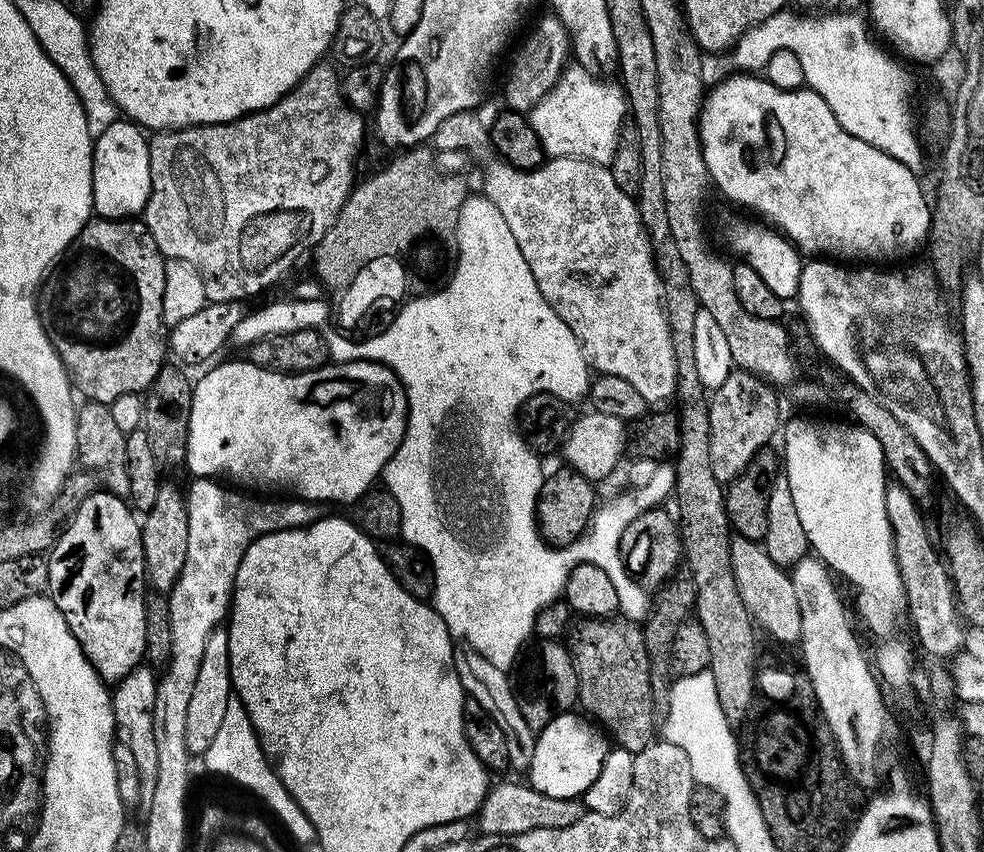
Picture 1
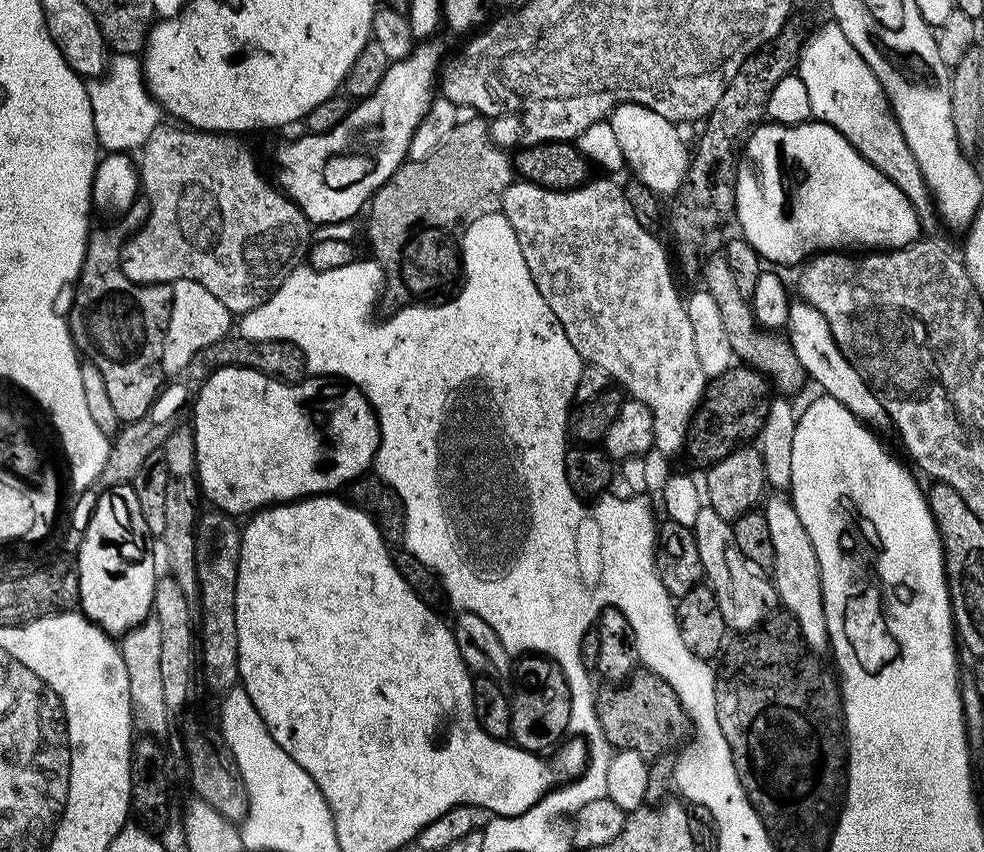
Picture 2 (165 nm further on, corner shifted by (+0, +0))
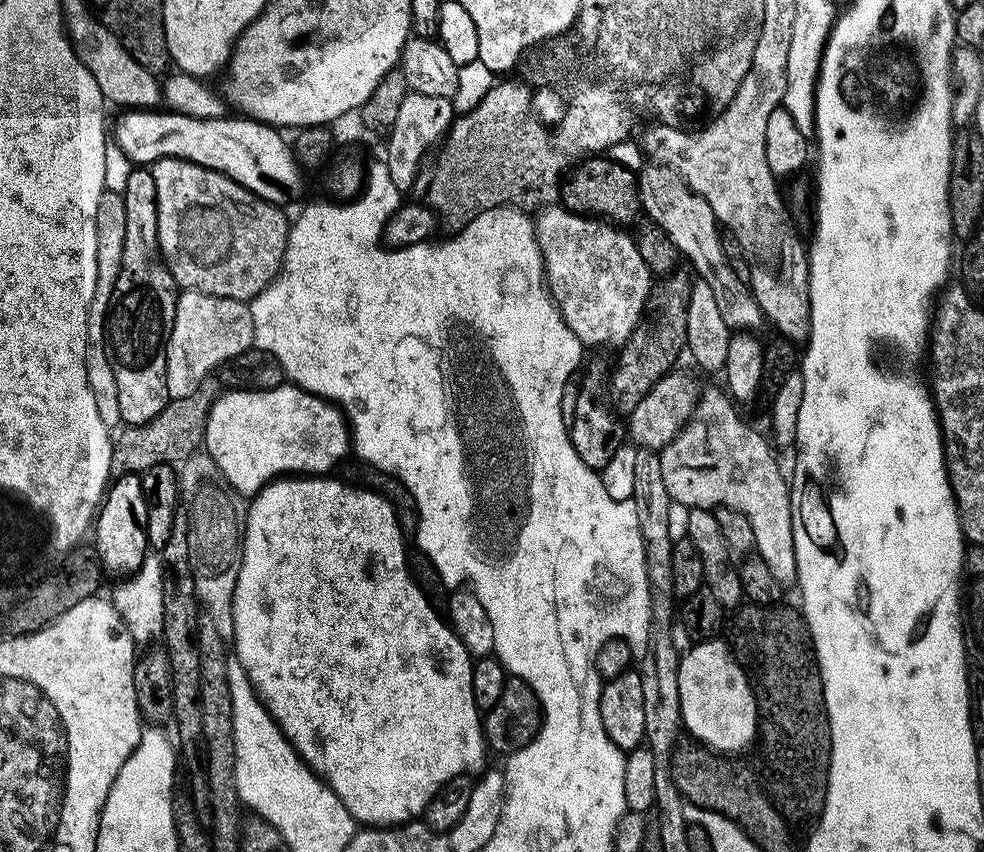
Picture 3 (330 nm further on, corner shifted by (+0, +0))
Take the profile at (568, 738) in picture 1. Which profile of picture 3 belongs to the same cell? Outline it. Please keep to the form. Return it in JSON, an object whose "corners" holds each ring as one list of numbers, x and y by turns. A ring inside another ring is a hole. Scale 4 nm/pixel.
{"corners":[[277,478,261,488,255,496,251,497,249,506,246,508,246,519,243,521,244,534,242,543,244,553,242,554,242,566,238,570,238,586,234,586,234,652,235,659,239,660,243,666,248,680,252,684,260,701,264,704,264,709,274,718,274,722,282,730,282,734,292,744,300,756,300,759,334,790,334,794,346,806,346,810,352,815,353,820,360,826,371,826,373,828,390,828,394,824,406,824,410,820,423,817,424,808,438,794,440,788,444,788,448,782,459,776,469,774,480,774,485,771,484,752,486,745,484,742,484,725,482,723,481,709,477,708,474,702,474,689,470,686,470,670,472,669,473,657,469,656,466,646,452,633,452,628,448,625,447,619,443,615,436,613,437,609,418,590,418,586,412,581,412,574,408,570,408,556,404,552,404,536,400,533,400,524,396,521,396,512,392,509,392,504,388,500,383,500,376,492,367,492,364,488,351,488,348,484,343,484,340,480,328,480,332,478]]}

